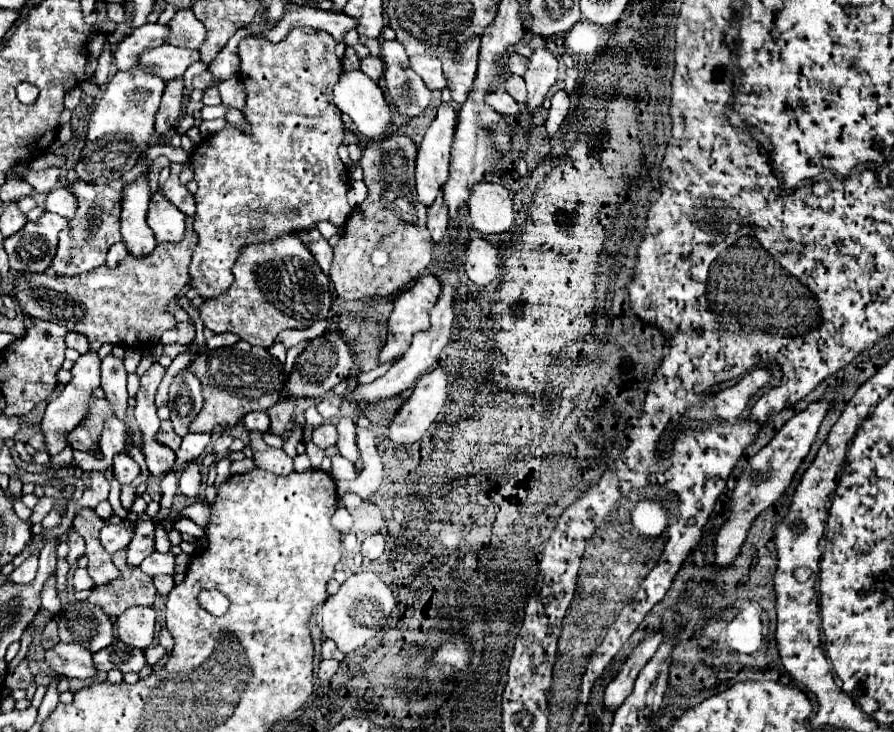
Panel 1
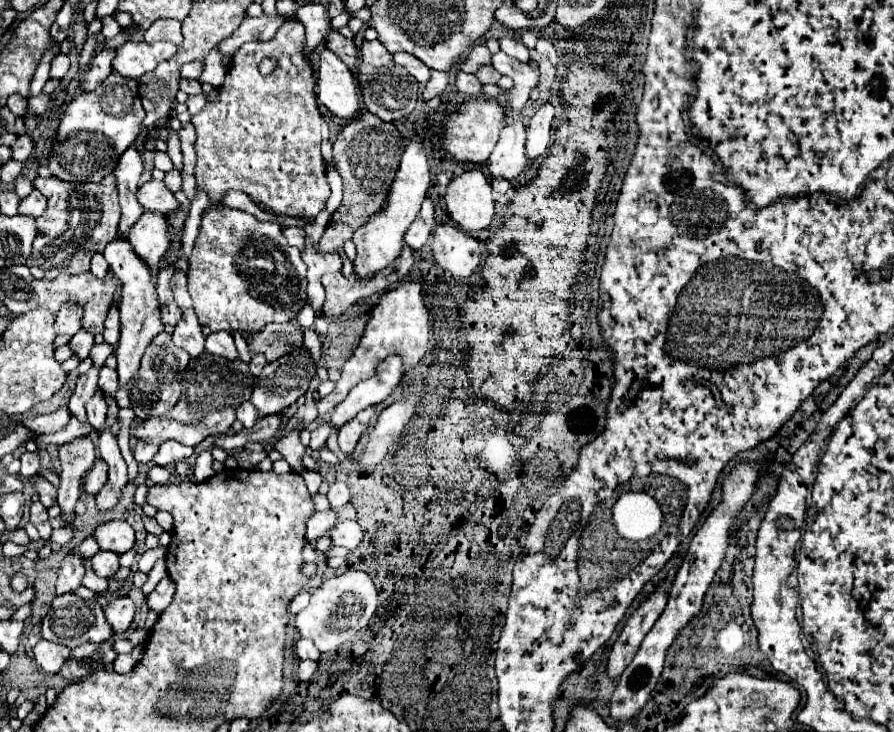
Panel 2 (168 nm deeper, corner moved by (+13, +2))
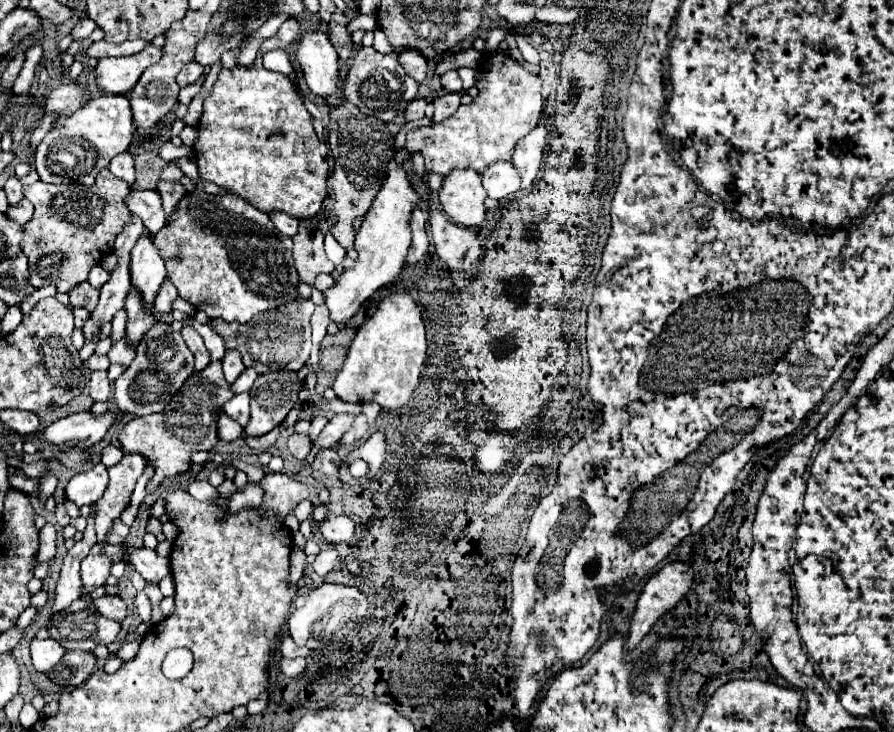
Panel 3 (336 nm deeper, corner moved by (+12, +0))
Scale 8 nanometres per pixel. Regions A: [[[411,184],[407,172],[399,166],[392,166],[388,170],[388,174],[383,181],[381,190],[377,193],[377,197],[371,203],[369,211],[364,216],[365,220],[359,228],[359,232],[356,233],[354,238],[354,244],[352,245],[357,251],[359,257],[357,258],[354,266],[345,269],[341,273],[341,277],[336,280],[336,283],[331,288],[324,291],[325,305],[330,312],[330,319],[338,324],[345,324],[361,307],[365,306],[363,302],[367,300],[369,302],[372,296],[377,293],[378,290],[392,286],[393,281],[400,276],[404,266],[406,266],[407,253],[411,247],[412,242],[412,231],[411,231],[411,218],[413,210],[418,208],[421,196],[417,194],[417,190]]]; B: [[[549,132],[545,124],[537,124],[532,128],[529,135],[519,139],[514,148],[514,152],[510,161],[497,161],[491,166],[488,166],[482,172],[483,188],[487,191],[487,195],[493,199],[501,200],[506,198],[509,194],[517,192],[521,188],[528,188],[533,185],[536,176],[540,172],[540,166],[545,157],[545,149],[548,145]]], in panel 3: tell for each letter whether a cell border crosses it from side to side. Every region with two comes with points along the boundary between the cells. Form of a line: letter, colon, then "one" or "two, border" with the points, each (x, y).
A: one
B: two, border (509, 161), (518, 169), (520, 185), (522, 187)

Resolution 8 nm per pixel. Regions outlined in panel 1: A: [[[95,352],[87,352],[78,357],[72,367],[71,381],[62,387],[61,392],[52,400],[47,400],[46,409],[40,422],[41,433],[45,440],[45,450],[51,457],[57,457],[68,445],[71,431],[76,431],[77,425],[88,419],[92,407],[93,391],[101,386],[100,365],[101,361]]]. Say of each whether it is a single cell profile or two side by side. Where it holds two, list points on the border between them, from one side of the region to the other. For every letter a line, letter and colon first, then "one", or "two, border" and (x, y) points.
A: one

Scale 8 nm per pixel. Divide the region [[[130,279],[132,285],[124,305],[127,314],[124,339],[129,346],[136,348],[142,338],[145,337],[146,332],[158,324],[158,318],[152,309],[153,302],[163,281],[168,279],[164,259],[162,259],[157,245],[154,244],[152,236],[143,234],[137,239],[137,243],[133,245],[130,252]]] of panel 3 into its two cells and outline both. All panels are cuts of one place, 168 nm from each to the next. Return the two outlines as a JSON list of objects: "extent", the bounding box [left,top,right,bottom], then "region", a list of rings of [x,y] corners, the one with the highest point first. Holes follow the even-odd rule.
[{"extent":[130,235,168,309],"region":[[[141,235],[130,252],[130,279],[148,309],[152,309],[155,296],[163,281],[168,279],[166,265],[152,236]]]},{"extent":[124,285,158,348],"region":[[[132,285],[125,300],[124,309],[127,314],[124,339],[129,346],[136,348],[146,332],[158,324],[158,318],[153,309],[145,306],[141,294]]]}]

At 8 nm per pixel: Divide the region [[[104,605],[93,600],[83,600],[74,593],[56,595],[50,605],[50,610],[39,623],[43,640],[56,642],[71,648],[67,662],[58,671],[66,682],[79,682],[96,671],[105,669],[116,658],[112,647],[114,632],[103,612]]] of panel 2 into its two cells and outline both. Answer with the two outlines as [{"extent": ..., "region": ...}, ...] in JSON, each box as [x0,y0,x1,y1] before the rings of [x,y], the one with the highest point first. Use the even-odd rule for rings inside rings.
[{"extent":[39,593,114,649],"region":[[[74,593],[56,595],[50,610],[39,623],[43,640],[56,642],[74,649],[87,643],[101,643],[114,639],[114,632],[103,612],[104,605],[93,600],[83,600]]]},{"extent":[58,640,116,682],"region":[[[112,640],[101,643],[87,643],[71,649],[67,662],[58,671],[66,682],[79,682],[96,671],[105,669],[116,658]]]}]

